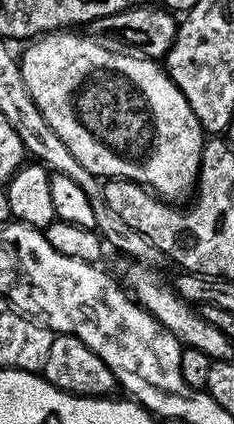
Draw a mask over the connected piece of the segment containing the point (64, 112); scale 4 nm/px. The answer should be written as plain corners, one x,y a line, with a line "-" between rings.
57,31
54,33
45,33
33,40
32,45
23,54
19,54
20,70
22,71
22,79
26,83
26,91
30,91
30,95
34,99
34,103
38,107
38,111
42,111
42,115
46,119
46,123
50,123
50,127
54,127
58,139
62,139
62,143
66,143
66,147
79,163
94,174
99,179
119,179
121,181
133,181
136,185
142,185
145,189
156,194
157,197
169,202
179,202
179,197
184,197
187,193
191,194
198,184
200,175
200,154
204,152
204,143
206,134
200,128
198,119
194,115
194,111
190,111
190,103
186,103
186,99
182,95
182,91
178,91
178,87
169,79
167,72
155,60
147,57
137,57
133,54
123,51
109,49
108,46
100,44
99,41
91,36
79,37
76,31

